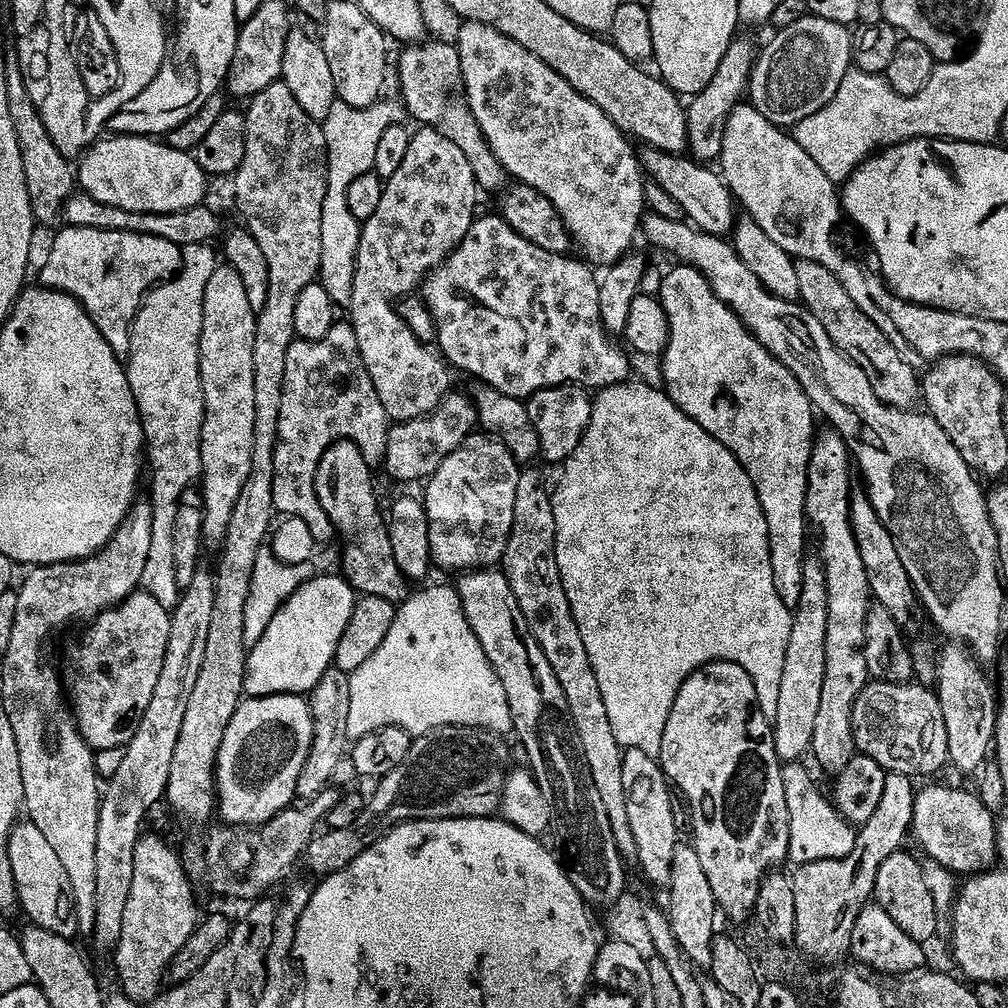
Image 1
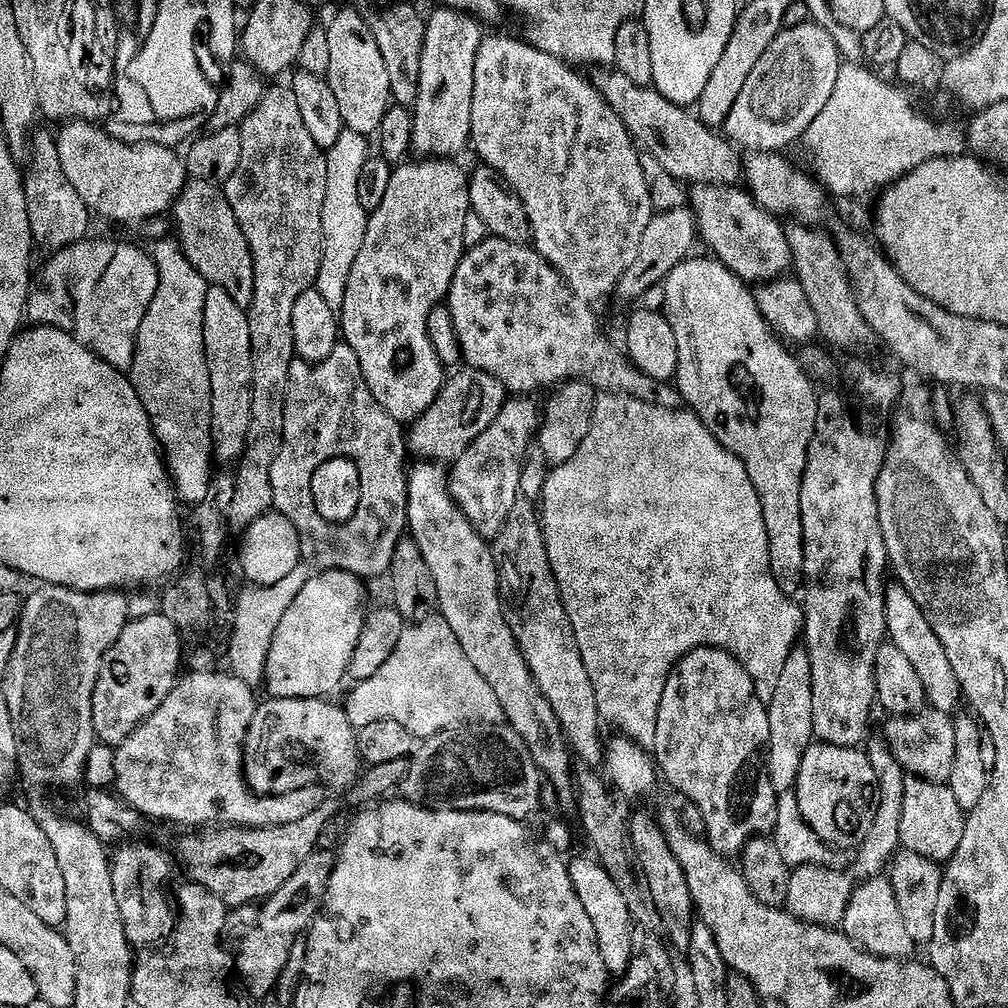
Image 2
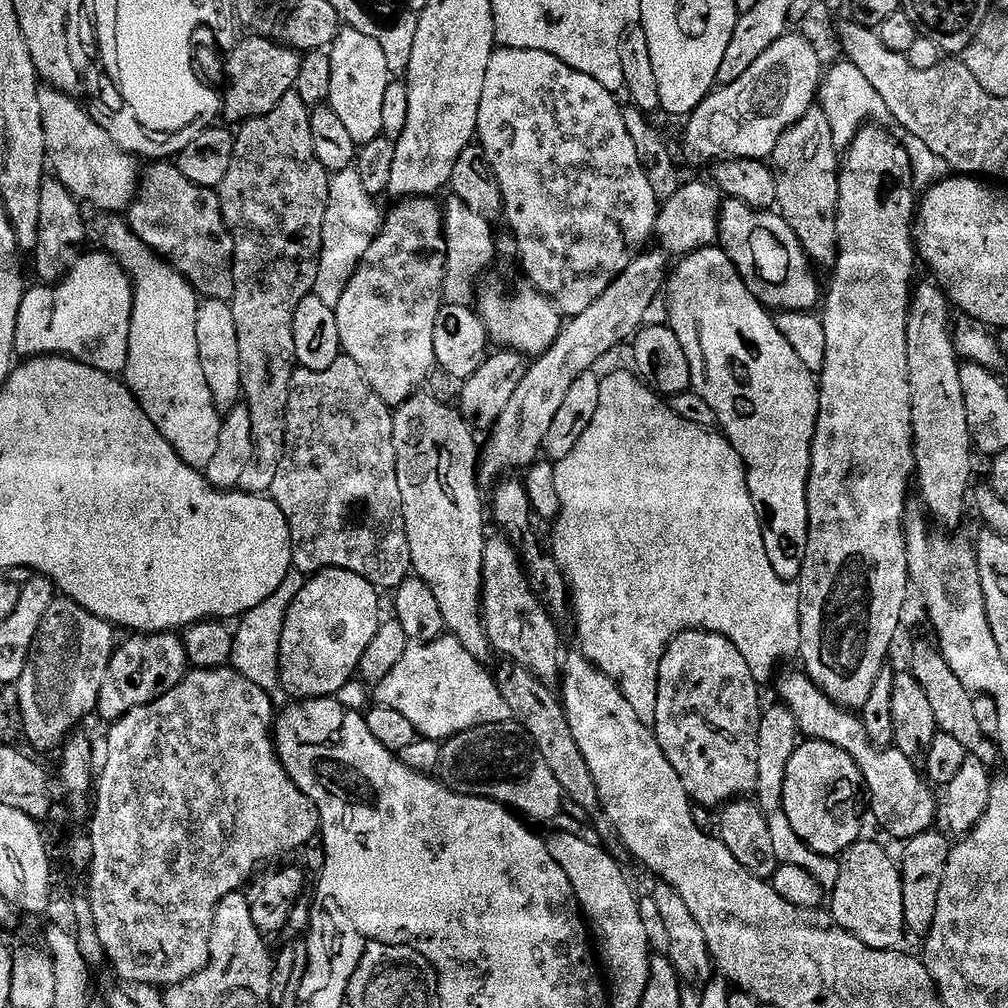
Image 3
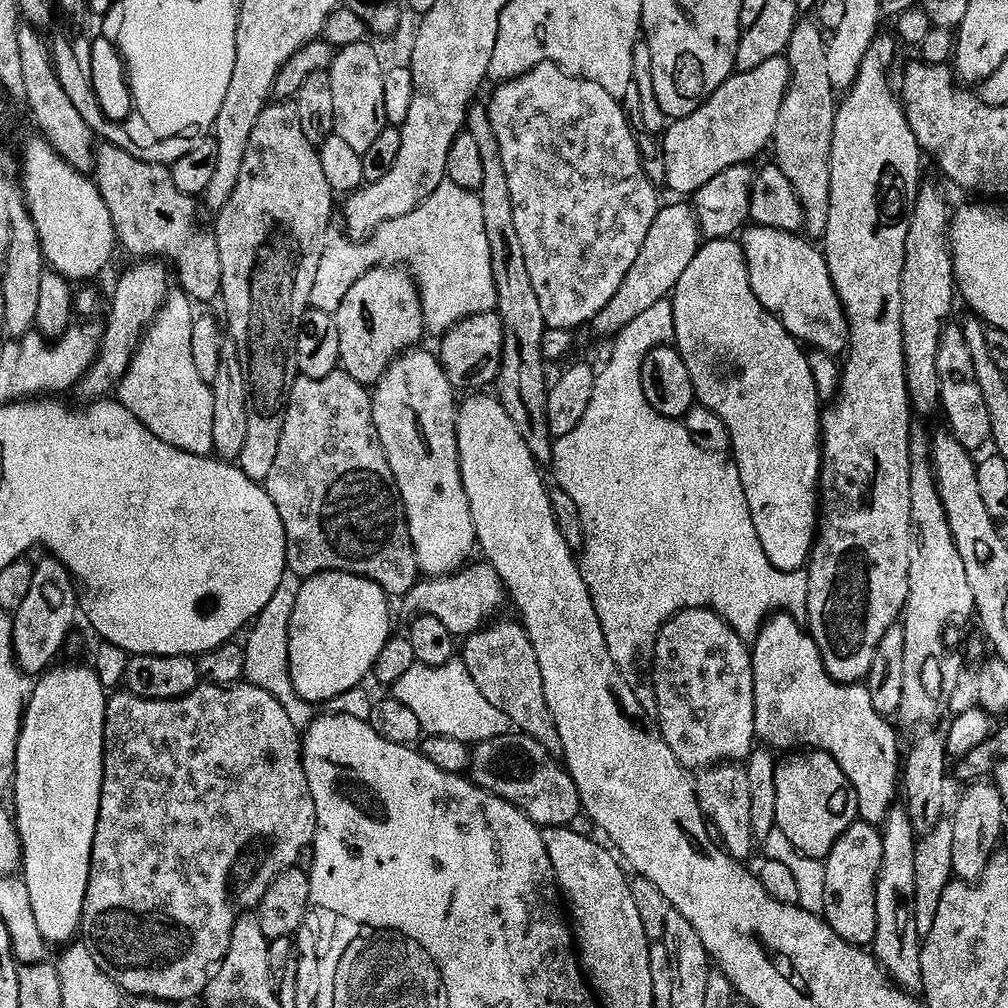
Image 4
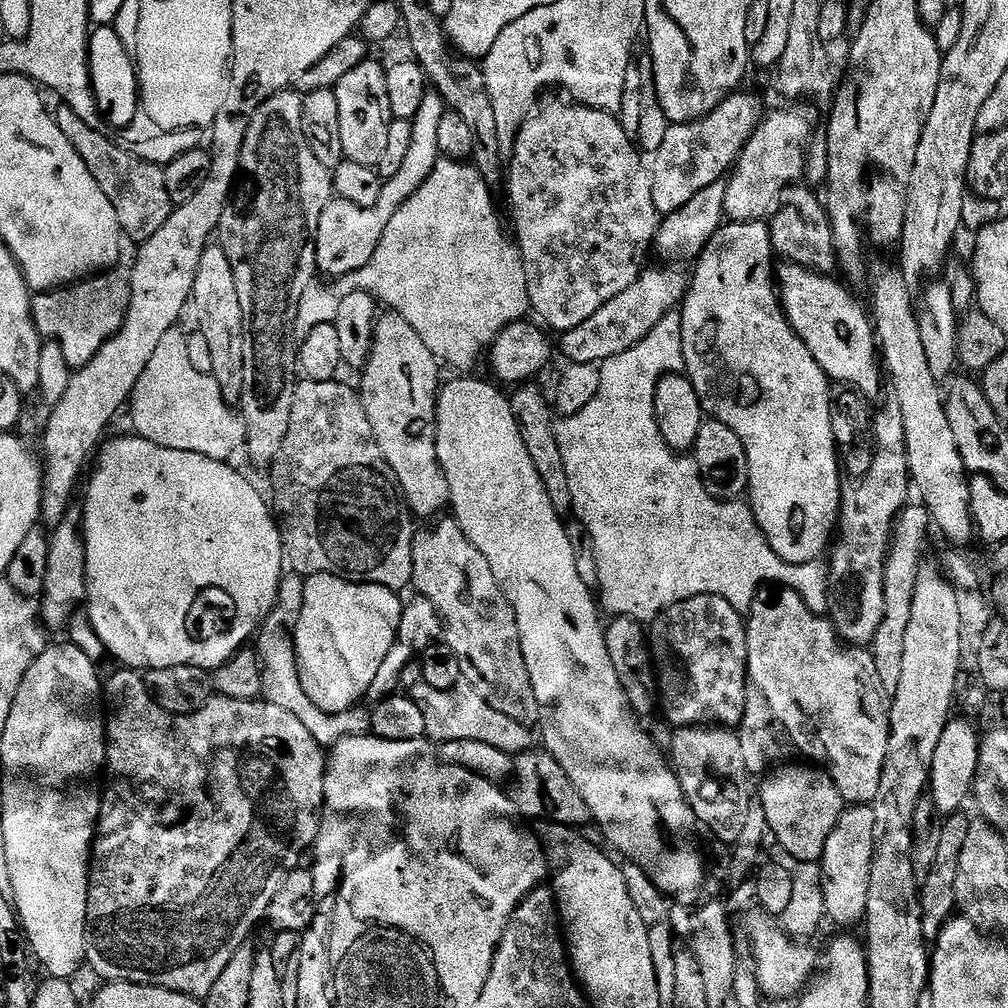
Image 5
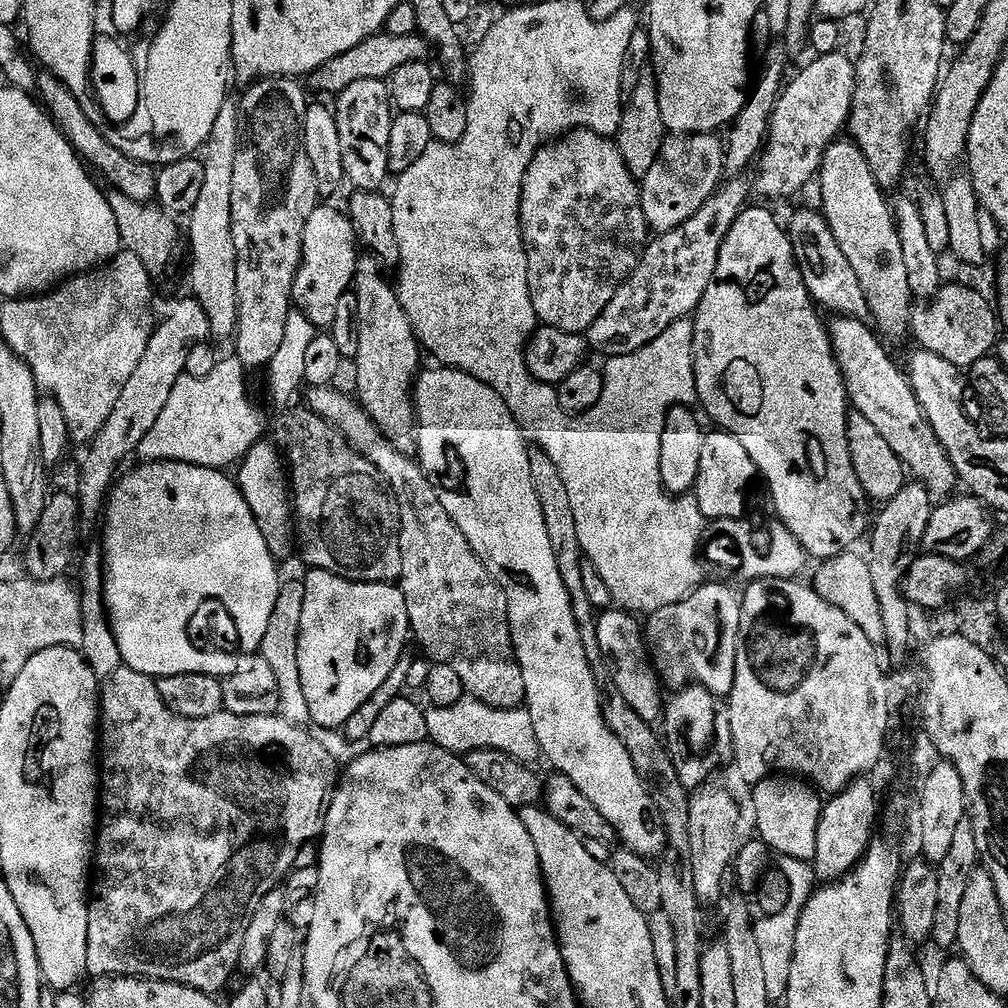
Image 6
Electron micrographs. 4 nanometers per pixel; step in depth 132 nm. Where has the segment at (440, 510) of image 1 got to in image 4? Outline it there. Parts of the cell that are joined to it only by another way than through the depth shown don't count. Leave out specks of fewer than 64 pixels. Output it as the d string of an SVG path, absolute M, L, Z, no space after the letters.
M676 202L680 204L665 203L658 215L654 218L654 226L650 226L650 234L646 234L646 242L642 246L642 251L638 253L638 259L634 266L630 266L630 274L618 286L618 294L606 302L606 306L594 321L594 329L600 338L615 338L624 329L634 322L650 306L669 299L678 286L678 278L682 278L682 273L694 262L694 254L698 254L702 243L702 233L700 223L696 217L696 209L691 203Z

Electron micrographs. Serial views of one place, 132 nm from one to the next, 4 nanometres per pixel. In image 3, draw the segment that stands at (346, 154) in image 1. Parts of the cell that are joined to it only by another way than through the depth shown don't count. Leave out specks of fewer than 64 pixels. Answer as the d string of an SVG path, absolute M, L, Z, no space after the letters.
M355 167L341 172L331 173L328 181L328 205L326 206L326 222L322 226L322 251L314 294L326 302L326 306L336 308L346 294L346 286L362 262L366 250L370 250L370 242L380 233L382 208L366 190L362 190L362 178L358 178Z

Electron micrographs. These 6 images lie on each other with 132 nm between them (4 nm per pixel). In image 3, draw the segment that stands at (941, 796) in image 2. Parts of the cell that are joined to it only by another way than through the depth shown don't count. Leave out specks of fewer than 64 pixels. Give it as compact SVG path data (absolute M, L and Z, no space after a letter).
M803 670L797 672L779 673L778 679L775 681L774 689L778 695L779 703L790 710L790 714L794 714L794 722L798 722L801 737L810 740L821 740L822 742L830 742L834 746L838 746L842 750L846 750L846 754L850 754L850 758L854 758L854 762L858 762L858 770L862 770L864 775L864 787L867 795L870 797L870 812L876 815L876 820L899 842L907 842L915 838L923 832L933 831L935 820L938 820L938 796L931 792L933 789L926 783L925 777L916 770L917 765L910 758L906 758L906 754L902 754L902 750L898 750L894 746L887 748L877 748L876 745L869 743L866 730L862 726L859 715L855 711L840 708L838 705L821 690L818 685L813 682L808 673Z

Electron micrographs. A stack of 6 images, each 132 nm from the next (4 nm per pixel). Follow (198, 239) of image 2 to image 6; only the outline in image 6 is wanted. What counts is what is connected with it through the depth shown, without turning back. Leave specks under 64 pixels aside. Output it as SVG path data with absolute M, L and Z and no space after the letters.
M47 70L41 71L36 77L36 86L43 107L48 115L56 121L57 128L64 133L64 136L75 148L77 156L93 169L96 167L112 183L111 187L115 191L126 194L128 198L134 198L143 204L156 200L157 169L153 165L138 162L127 156L122 150L115 148L105 138L104 133L96 129L94 122L90 122L90 118L86 118L78 98L74 98L74 94L70 94L68 87L55 74Z

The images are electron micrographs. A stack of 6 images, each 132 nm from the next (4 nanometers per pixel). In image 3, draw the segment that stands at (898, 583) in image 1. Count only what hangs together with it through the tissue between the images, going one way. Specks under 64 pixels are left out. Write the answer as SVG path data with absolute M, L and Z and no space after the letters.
M935 643L920 644L912 652L912 665L910 665L912 676L922 686L926 693L926 699L934 709L934 722L937 729L957 742L962 742L967 755L978 758L983 764L992 766L1000 760L1000 752L996 749L995 739L988 739L983 736L981 727L978 726L977 717L974 715L974 696L954 678L954 670L946 662L946 658L941 654L939 647Z

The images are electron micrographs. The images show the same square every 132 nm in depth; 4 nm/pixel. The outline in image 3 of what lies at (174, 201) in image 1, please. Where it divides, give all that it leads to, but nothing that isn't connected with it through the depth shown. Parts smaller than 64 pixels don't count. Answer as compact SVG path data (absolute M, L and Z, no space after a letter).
M41 87L38 102L42 102L42 126L46 142L46 160L54 171L55 179L63 182L72 191L72 195L85 205L93 204L100 212L123 213L128 205L136 199L136 193L142 183L142 168L139 168L137 157L131 152L122 150L112 133L80 105L79 99L59 92L56 88Z

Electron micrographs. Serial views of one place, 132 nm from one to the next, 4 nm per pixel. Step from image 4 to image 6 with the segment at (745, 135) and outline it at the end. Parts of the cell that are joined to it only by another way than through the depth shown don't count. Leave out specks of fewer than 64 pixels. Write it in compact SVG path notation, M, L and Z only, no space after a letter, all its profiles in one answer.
M716 134L703 136L669 135L658 154L658 162L650 166L650 174L642 178L640 197L642 212L653 233L669 232L682 222L694 218L698 210L713 196L725 179L725 145Z

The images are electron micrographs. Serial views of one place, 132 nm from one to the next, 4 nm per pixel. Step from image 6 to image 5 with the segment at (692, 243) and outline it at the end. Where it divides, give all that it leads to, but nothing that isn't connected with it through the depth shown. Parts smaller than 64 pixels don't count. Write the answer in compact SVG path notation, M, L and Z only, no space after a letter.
M660 266L641 272L618 298L610 298L602 310L598 310L591 318L586 318L582 326L574 326L574 330L563 333L558 340L558 348L564 351L565 361L574 364L601 365L604 360L630 350L640 340L645 339L658 322L668 312L677 311L681 307L684 295L688 293L690 276L680 266Z

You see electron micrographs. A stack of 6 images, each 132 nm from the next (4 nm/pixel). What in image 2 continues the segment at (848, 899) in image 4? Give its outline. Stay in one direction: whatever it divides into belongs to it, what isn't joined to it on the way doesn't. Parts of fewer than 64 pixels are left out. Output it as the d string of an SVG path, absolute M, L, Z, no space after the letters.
M884 874L857 883L846 906L842 931L864 951L887 960L907 960L918 948L906 931L902 913L898 910L898 898L894 898L892 881Z

